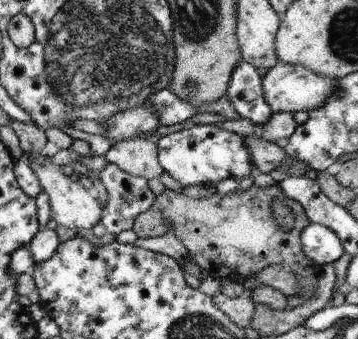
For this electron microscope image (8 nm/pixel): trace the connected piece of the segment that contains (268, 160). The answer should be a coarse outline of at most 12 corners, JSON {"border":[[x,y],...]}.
{"border":[[244,137],[259,173],[273,174],[287,154],[282,144]]}

